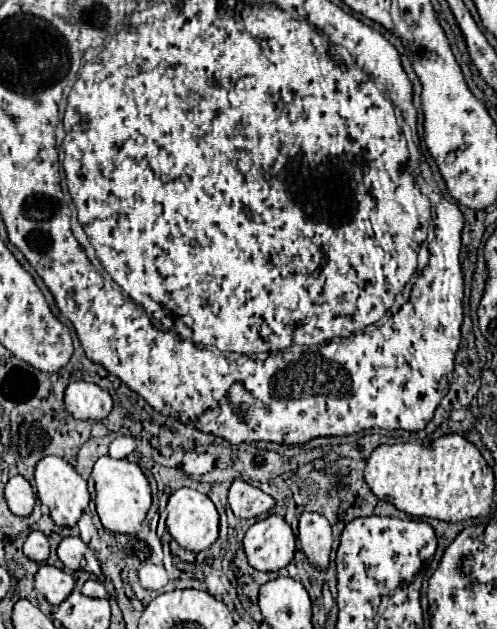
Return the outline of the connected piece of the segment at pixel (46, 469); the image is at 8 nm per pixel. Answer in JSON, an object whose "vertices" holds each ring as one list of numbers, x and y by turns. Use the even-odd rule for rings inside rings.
{"vertices":[[45,456,35,466,35,484,37,484,37,496,43,506,49,508,51,518,57,526,75,526,81,514,87,510,89,504,89,490,87,482,81,478,81,474,63,458,59,456]]}

